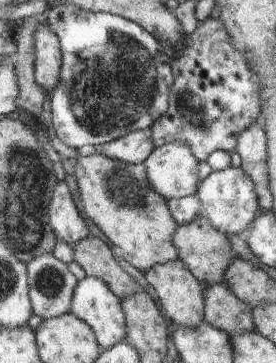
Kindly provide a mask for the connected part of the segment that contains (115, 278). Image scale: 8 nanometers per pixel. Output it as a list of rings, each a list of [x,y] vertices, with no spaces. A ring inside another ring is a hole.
[[[90,235],[74,247],[74,262],[87,276],[102,279],[120,300],[133,295],[139,288],[130,274],[125,272],[107,246],[107,243]]]

